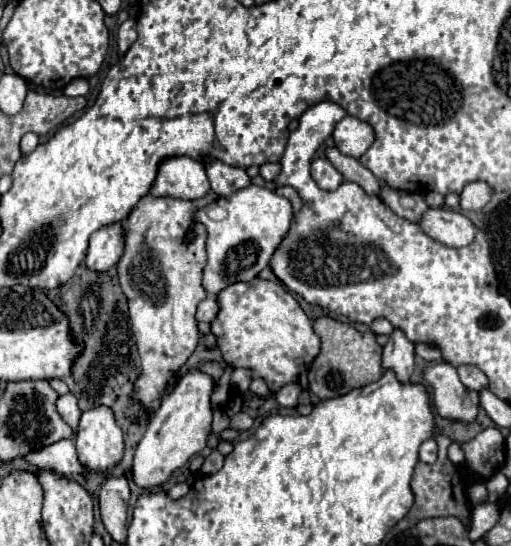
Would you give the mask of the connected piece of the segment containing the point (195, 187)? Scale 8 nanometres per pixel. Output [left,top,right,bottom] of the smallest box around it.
[151,156,211,200]

